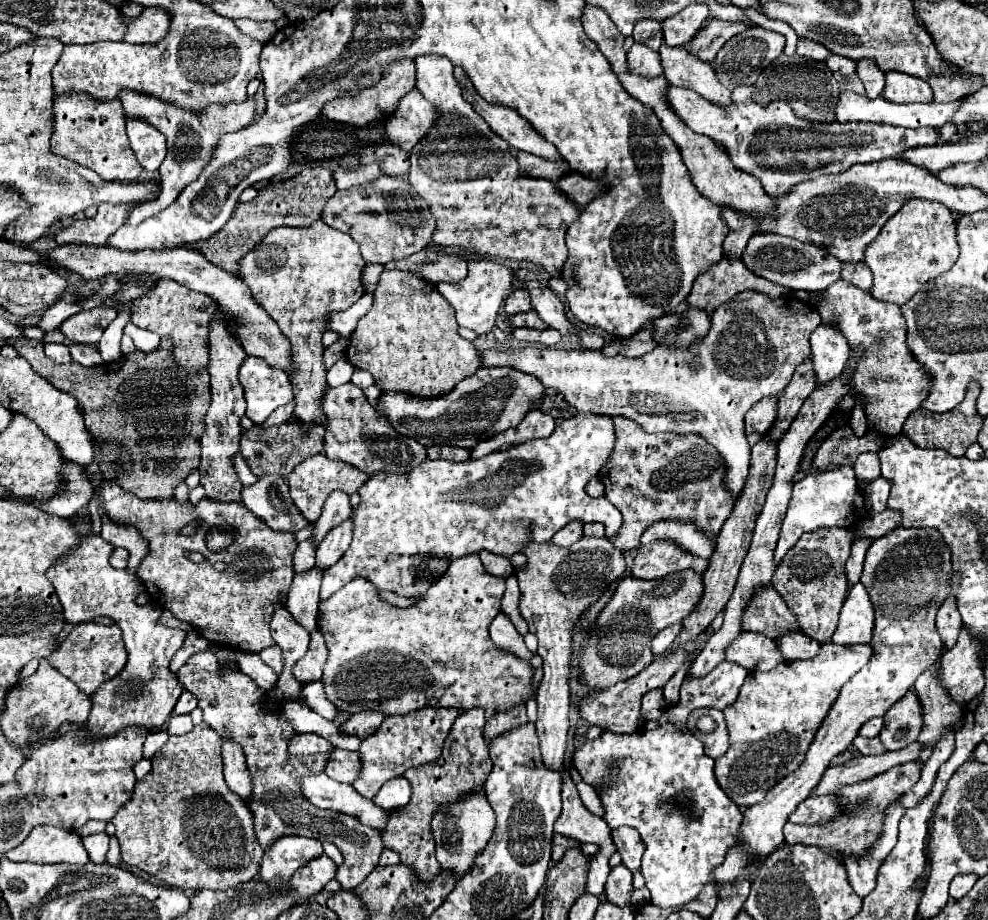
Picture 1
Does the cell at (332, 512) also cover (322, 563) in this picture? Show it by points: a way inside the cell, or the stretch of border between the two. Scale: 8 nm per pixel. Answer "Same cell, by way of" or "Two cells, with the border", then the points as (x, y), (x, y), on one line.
Two cells, with the border (316, 548), (334, 528), (349, 520)

